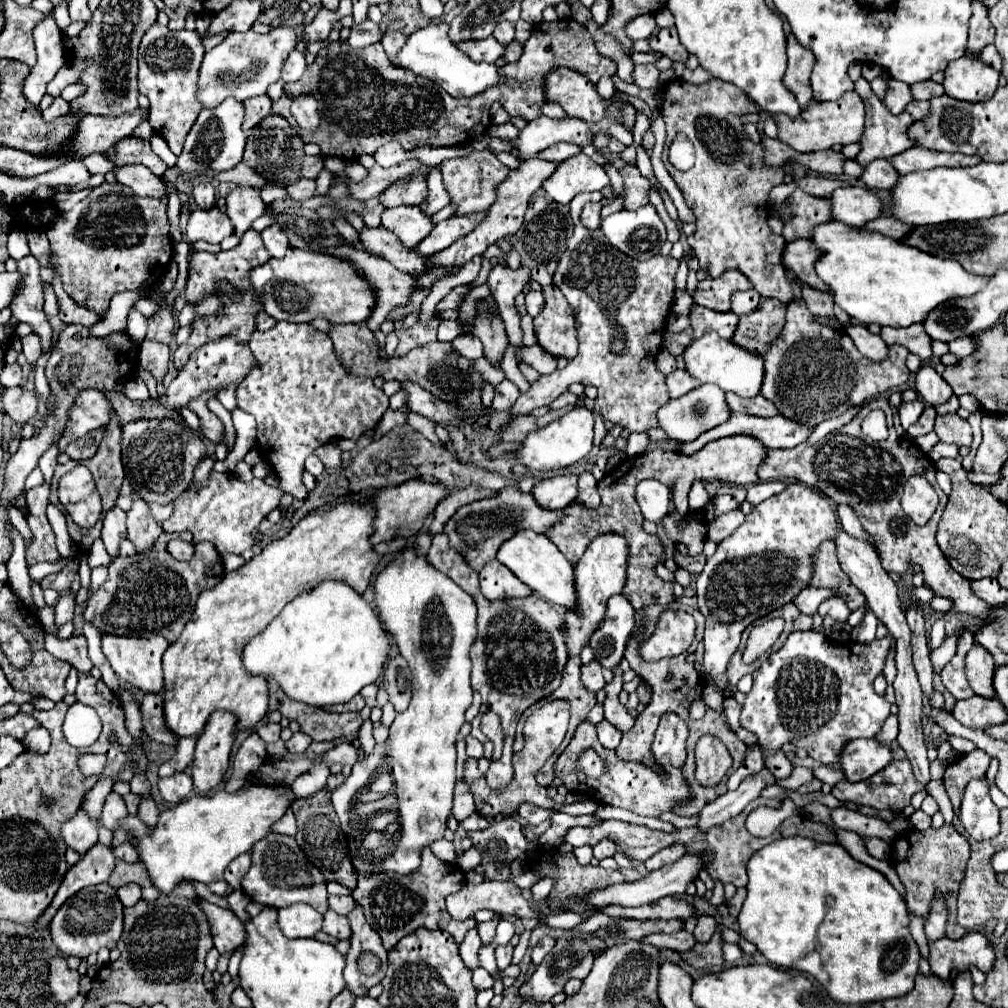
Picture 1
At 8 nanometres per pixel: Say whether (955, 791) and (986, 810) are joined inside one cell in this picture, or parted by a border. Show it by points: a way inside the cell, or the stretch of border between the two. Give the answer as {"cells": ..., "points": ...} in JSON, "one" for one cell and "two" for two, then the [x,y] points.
{"cells":"two","points":[[967,835],[966,828],[963,826],[959,814],[960,807],[963,801],[963,796],[966,787],[973,780],[980,780],[986,778]]}

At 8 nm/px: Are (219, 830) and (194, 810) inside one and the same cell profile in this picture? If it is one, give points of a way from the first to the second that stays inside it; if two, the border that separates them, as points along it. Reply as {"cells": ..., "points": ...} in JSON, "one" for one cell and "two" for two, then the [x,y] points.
{"cells":"one","points":[[203,825]]}

